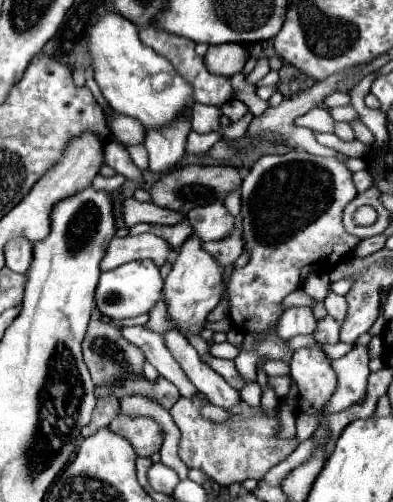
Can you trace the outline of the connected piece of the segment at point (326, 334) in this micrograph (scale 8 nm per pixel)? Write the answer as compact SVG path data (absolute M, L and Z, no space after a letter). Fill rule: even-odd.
M328 314L326 318L322 318L318 322L318 328L314 332L314 338L320 344L336 344L338 342L338 330L340 330L340 324Z

